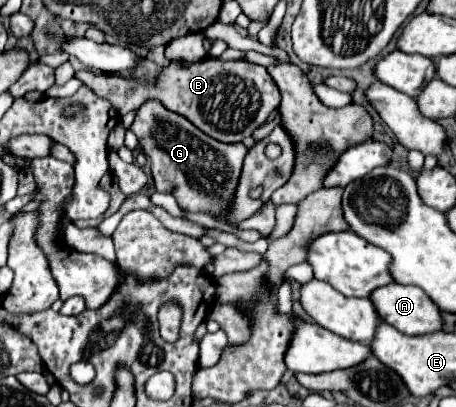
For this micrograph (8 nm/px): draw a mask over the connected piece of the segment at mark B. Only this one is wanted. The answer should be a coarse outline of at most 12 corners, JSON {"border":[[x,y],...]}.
{"border":[[248,60],[170,62],[156,86],[76,78],[120,114],[156,98],[222,142],[242,142],[280,104]]}

